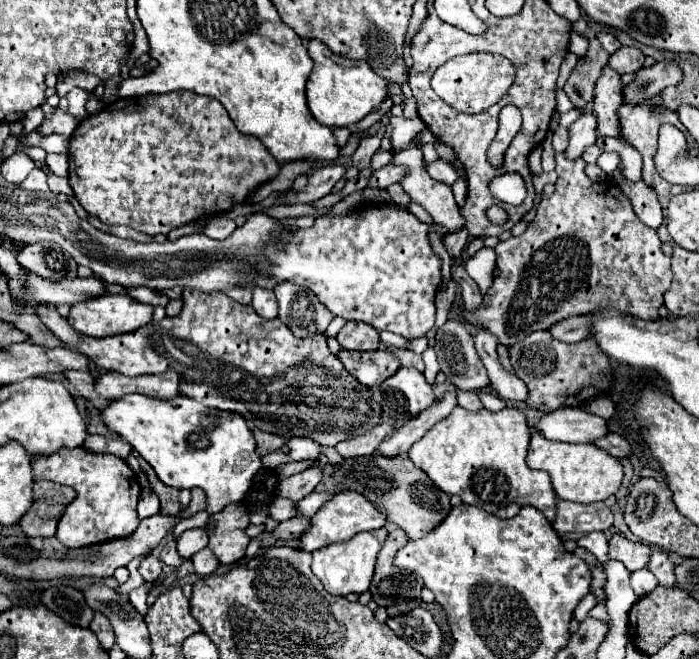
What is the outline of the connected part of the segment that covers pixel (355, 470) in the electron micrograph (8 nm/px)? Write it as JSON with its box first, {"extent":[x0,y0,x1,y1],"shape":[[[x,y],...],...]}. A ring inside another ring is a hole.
{"extent":[334,457,452,539],"shape":[[[368,457],[346,459],[340,467],[336,467],[334,479],[344,489],[364,493],[370,501],[374,501],[374,505],[382,507],[388,513],[388,521],[404,529],[410,539],[424,537],[426,533],[436,529],[452,509],[450,495],[440,491],[430,481],[430,477],[422,469],[418,469],[408,457],[370,457],[370,461]],[[374,469],[382,469],[382,475]]]}

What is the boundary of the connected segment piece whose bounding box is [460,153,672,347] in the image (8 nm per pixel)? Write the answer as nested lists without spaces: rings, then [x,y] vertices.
[[[564,153],[554,155],[554,159],[558,173],[554,193],[550,197],[542,197],[536,217],[528,223],[528,229],[520,237],[510,237],[494,247],[500,275],[494,277],[494,285],[490,287],[482,305],[476,311],[464,309],[460,315],[462,321],[488,329],[492,335],[496,335],[498,343],[506,347],[522,341],[534,331],[546,331],[558,321],[586,315],[592,309],[606,305],[610,305],[610,309],[618,309],[620,313],[654,321],[658,319],[662,295],[670,289],[670,257],[662,253],[656,229],[646,227],[634,215],[632,203],[620,191],[620,187],[608,181],[590,181],[584,173],[586,163],[582,159],[568,159]]]

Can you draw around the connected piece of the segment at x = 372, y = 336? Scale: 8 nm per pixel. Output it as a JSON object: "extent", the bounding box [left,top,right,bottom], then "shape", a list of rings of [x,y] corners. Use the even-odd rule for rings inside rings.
{"extent":[338,321,380,351],"shape":[[[348,321],[340,333],[338,333],[338,343],[342,349],[348,351],[374,351],[378,349],[380,335],[374,327],[358,323],[358,321]]]}

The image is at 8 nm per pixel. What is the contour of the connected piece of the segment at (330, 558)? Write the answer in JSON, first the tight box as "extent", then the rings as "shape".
{"extent":[312,533,380,597],"shape":[[[358,533],[350,541],[334,543],[334,545],[316,549],[312,553],[314,555],[312,571],[322,581],[324,589],[330,595],[340,595],[340,597],[346,597],[350,593],[358,593],[360,595],[364,591],[368,591],[368,587],[370,587],[378,551],[380,551],[380,543],[378,543],[378,539],[372,533]]]}

